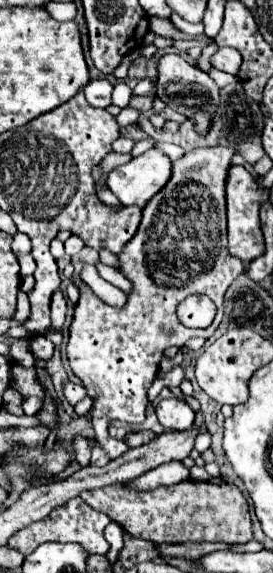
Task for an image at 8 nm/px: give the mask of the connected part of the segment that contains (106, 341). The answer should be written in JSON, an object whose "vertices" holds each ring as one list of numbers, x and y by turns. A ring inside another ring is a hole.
{"vertices":[[194,147,172,163,170,181,142,209,142,221,140,227,136,229,136,235,130,239,130,243,124,245,124,249,118,255,118,269,132,283,132,291,126,295,124,307,108,307,102,299,94,295,94,291,86,283,82,283,80,287,80,301,76,303,74,309,74,321,70,325,70,341,66,353,74,375,82,379,84,387,88,389,88,395,94,399,94,413,92,413,94,437,110,459,124,455,130,447,110,437,108,423,112,419,132,424,140,424,145,420,148,389,158,375,158,363,164,349,170,345,182,347,186,341,194,337,208,339,220,325,222,299,226,289,244,271,244,263,228,255,228,239,226,239,224,181,228,167,232,165,230,161,232,155,234,149,230,147],[194,293,214,293,214,305,218,313,208,329,184,327,176,315,176,305,182,301,182,297]]}

